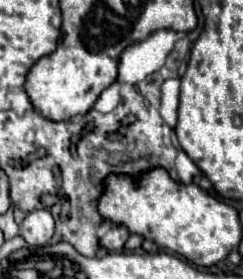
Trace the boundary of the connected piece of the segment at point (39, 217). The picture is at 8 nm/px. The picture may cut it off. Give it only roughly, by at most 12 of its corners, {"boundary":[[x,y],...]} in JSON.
{"boundary":[[47,209],[31,211],[21,235],[31,247],[47,245],[55,221]]}

